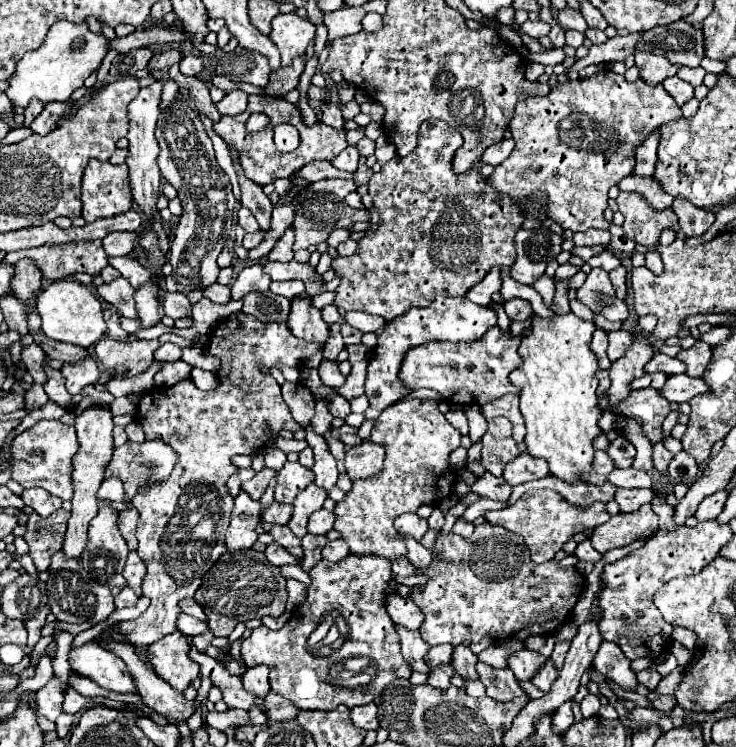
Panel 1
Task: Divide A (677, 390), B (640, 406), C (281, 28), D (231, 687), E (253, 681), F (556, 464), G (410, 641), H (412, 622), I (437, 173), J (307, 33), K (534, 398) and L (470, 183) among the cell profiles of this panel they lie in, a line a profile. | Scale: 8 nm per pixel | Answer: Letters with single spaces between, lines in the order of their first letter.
A
B
C J
D
E
F K
G
H
I L

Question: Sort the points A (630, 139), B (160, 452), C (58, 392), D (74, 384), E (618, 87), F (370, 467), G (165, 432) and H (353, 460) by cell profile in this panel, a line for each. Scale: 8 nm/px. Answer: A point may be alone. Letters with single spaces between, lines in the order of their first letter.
A E
B
C
D
F H
G

